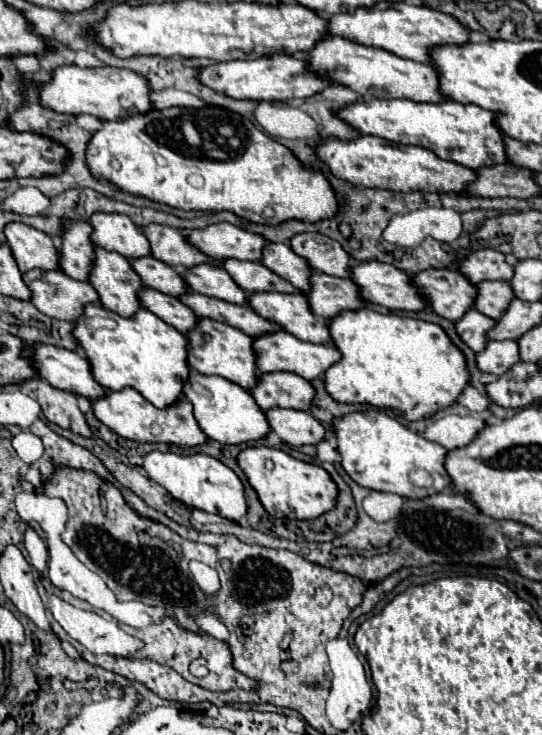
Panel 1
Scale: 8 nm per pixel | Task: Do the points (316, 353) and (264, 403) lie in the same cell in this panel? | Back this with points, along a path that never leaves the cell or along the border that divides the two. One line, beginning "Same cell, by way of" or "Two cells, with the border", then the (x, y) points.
Two cells, with the border (259, 373), (279, 371), (294, 372), (294, 374), (298, 374), (298, 376), (302, 376), (302, 378), (305, 378), (306, 380), (310, 381)

